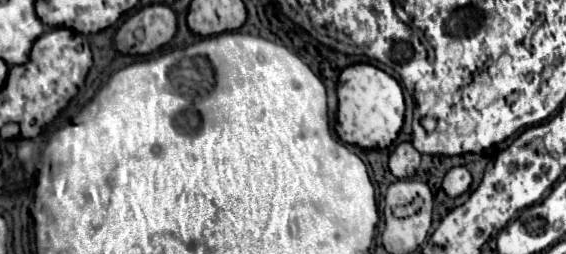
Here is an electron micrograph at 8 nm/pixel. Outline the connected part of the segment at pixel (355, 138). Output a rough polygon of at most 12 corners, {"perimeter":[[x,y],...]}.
{"perimeter":[[365,63],[343,69],[335,133],[389,147],[405,119],[401,85]]}

